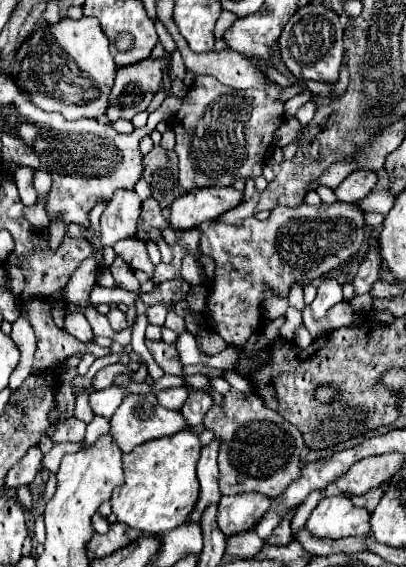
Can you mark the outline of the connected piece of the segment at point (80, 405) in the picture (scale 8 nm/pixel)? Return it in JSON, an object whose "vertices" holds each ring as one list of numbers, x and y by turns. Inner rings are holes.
{"vertices":[[80,391,78,393,78,397,76,397,76,409,74,409,74,417,76,419,80,419,80,421,84,421,84,423,90,423,92,421,92,417,94,417,94,413,92,413,92,409,90,409,90,405,88,405,88,391]]}

